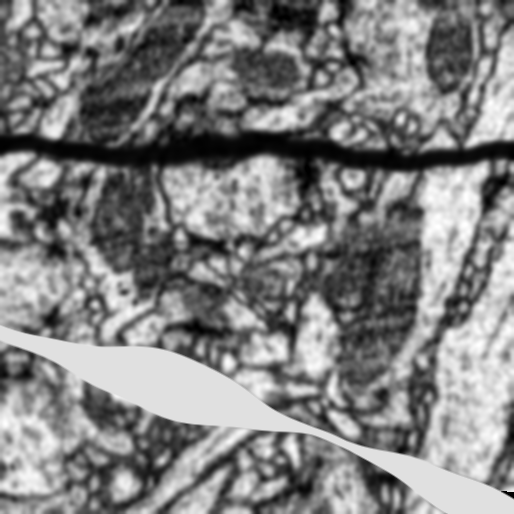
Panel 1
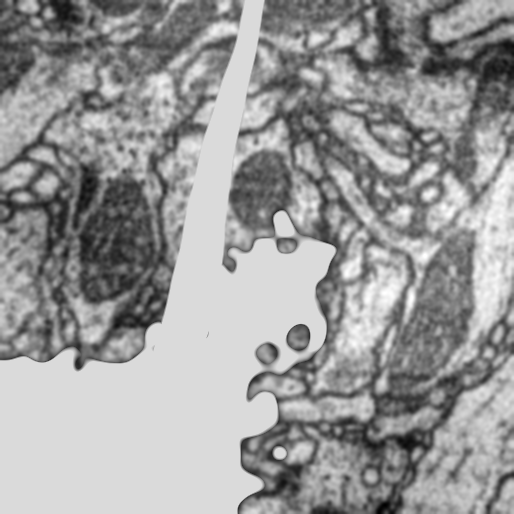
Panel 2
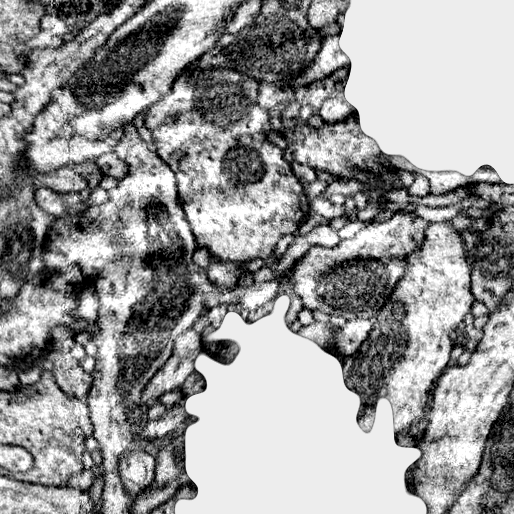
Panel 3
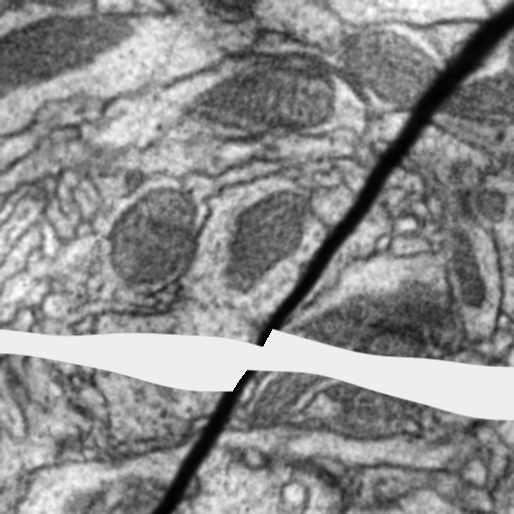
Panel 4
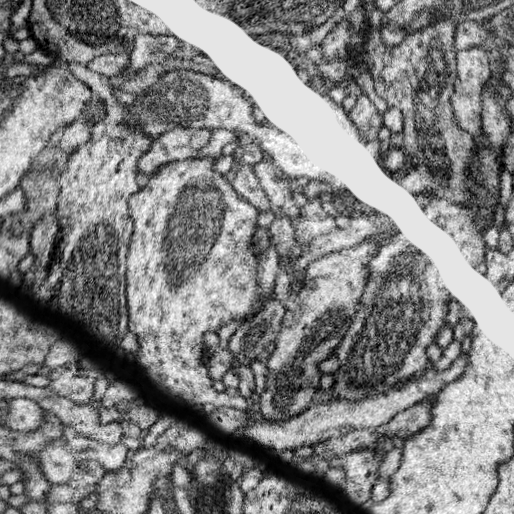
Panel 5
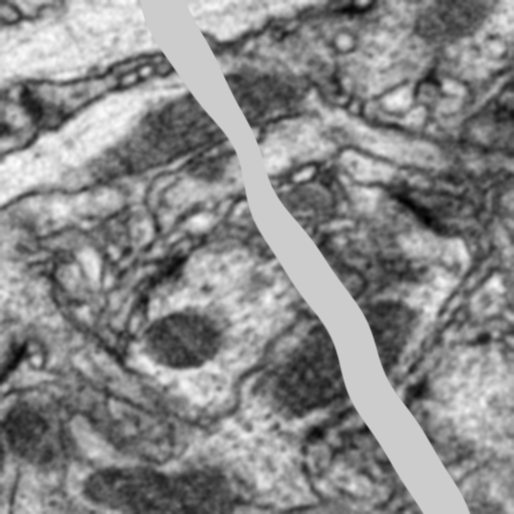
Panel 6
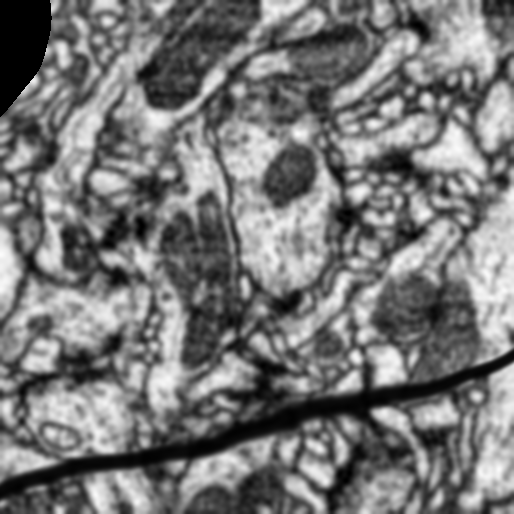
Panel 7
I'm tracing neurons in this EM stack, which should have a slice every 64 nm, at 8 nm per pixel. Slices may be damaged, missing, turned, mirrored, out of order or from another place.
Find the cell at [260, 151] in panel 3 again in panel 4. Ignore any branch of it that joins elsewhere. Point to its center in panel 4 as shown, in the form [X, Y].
[259, 236]

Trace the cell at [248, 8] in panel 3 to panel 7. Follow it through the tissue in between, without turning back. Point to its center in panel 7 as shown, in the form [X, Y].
[311, 23]

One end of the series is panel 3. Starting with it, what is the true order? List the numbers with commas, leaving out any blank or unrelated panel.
3, 7, 1, 6, 2, 5, 4

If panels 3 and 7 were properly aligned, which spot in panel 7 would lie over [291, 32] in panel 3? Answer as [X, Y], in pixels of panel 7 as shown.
[357, 41]

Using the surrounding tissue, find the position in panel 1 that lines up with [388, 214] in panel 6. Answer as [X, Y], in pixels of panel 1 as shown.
[212, 309]

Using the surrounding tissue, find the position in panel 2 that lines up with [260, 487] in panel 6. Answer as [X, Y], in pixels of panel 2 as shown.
[88, 114]

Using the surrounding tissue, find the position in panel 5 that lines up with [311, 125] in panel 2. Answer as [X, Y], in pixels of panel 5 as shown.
[256, 152]

